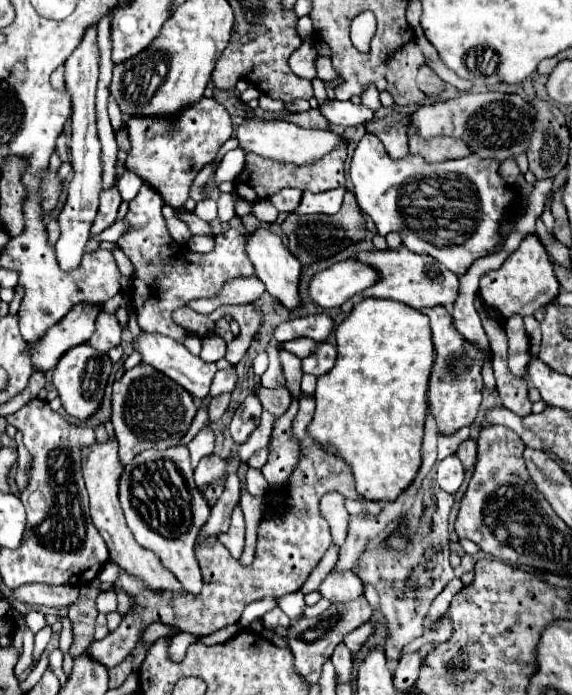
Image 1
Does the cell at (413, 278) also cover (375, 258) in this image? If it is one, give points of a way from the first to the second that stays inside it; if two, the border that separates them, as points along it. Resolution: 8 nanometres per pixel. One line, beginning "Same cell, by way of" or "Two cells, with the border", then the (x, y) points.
Same cell, by way of (396, 269)

